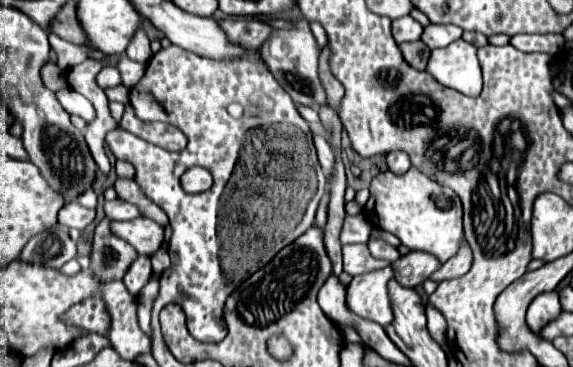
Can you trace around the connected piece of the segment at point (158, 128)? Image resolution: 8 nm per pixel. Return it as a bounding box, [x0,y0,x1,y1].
[119,105,187,151]

